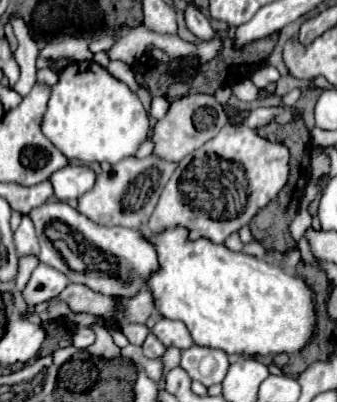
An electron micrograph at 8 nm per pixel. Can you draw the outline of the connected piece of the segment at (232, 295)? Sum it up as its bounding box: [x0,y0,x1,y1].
[147,227,315,355]

